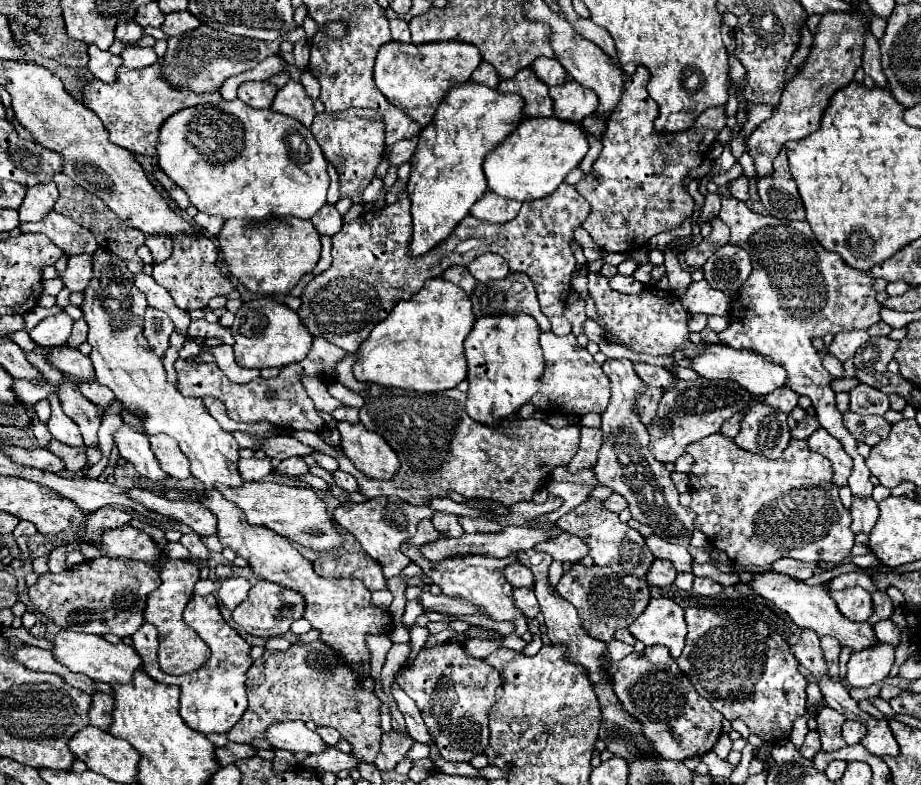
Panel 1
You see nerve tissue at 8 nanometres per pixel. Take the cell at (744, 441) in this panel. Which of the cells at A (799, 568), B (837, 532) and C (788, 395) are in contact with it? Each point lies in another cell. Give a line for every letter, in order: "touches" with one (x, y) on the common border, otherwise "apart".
A: apart
B: touches (759, 453)
C: touches (773, 407)

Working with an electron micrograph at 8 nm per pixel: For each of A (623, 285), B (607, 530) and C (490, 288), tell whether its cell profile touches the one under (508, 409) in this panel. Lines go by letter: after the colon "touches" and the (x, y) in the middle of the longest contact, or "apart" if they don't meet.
A: apart
B: apart
C: touches (514, 313)

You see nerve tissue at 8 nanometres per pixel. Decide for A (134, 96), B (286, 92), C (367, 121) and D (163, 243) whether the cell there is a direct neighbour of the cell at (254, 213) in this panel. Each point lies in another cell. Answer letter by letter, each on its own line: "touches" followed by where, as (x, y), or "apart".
A: touches (170, 116)
B: touches (291, 117)
C: touches (319, 146)
D: apart

